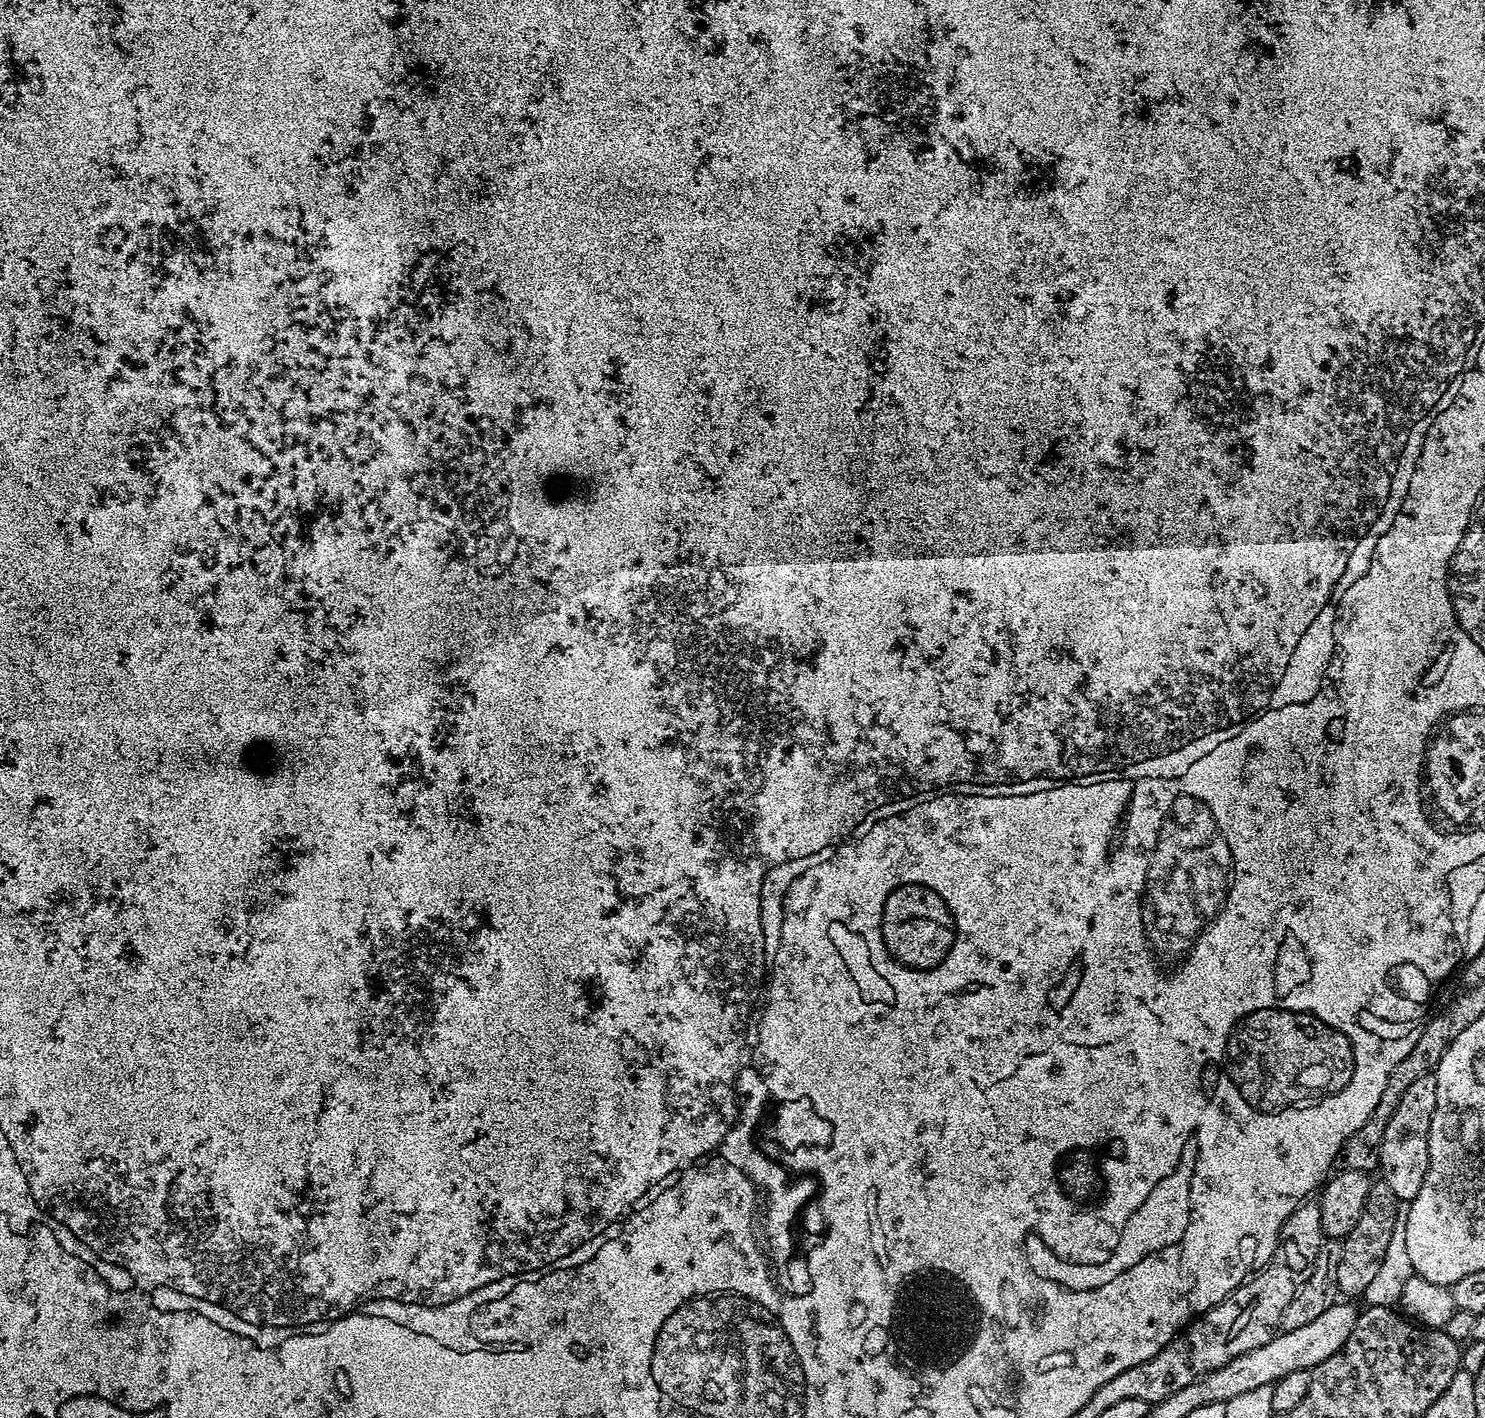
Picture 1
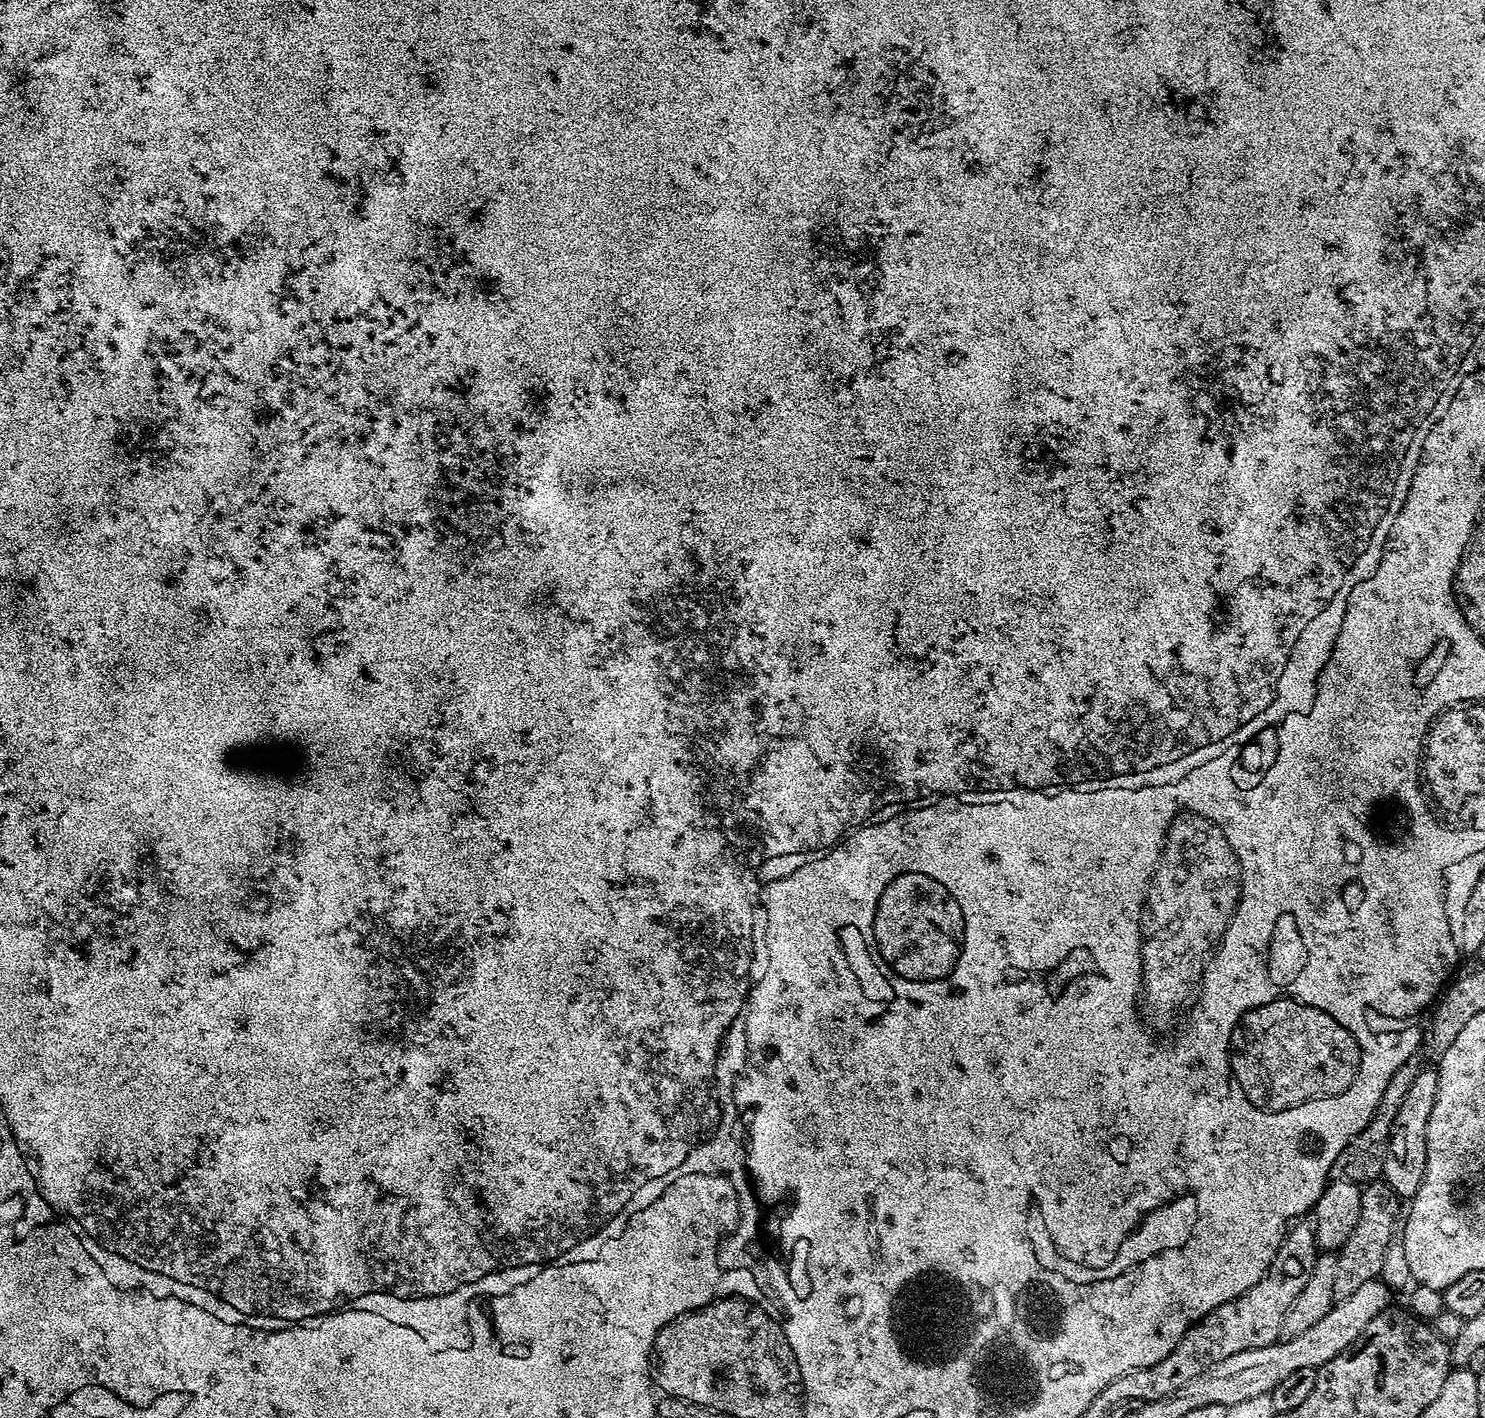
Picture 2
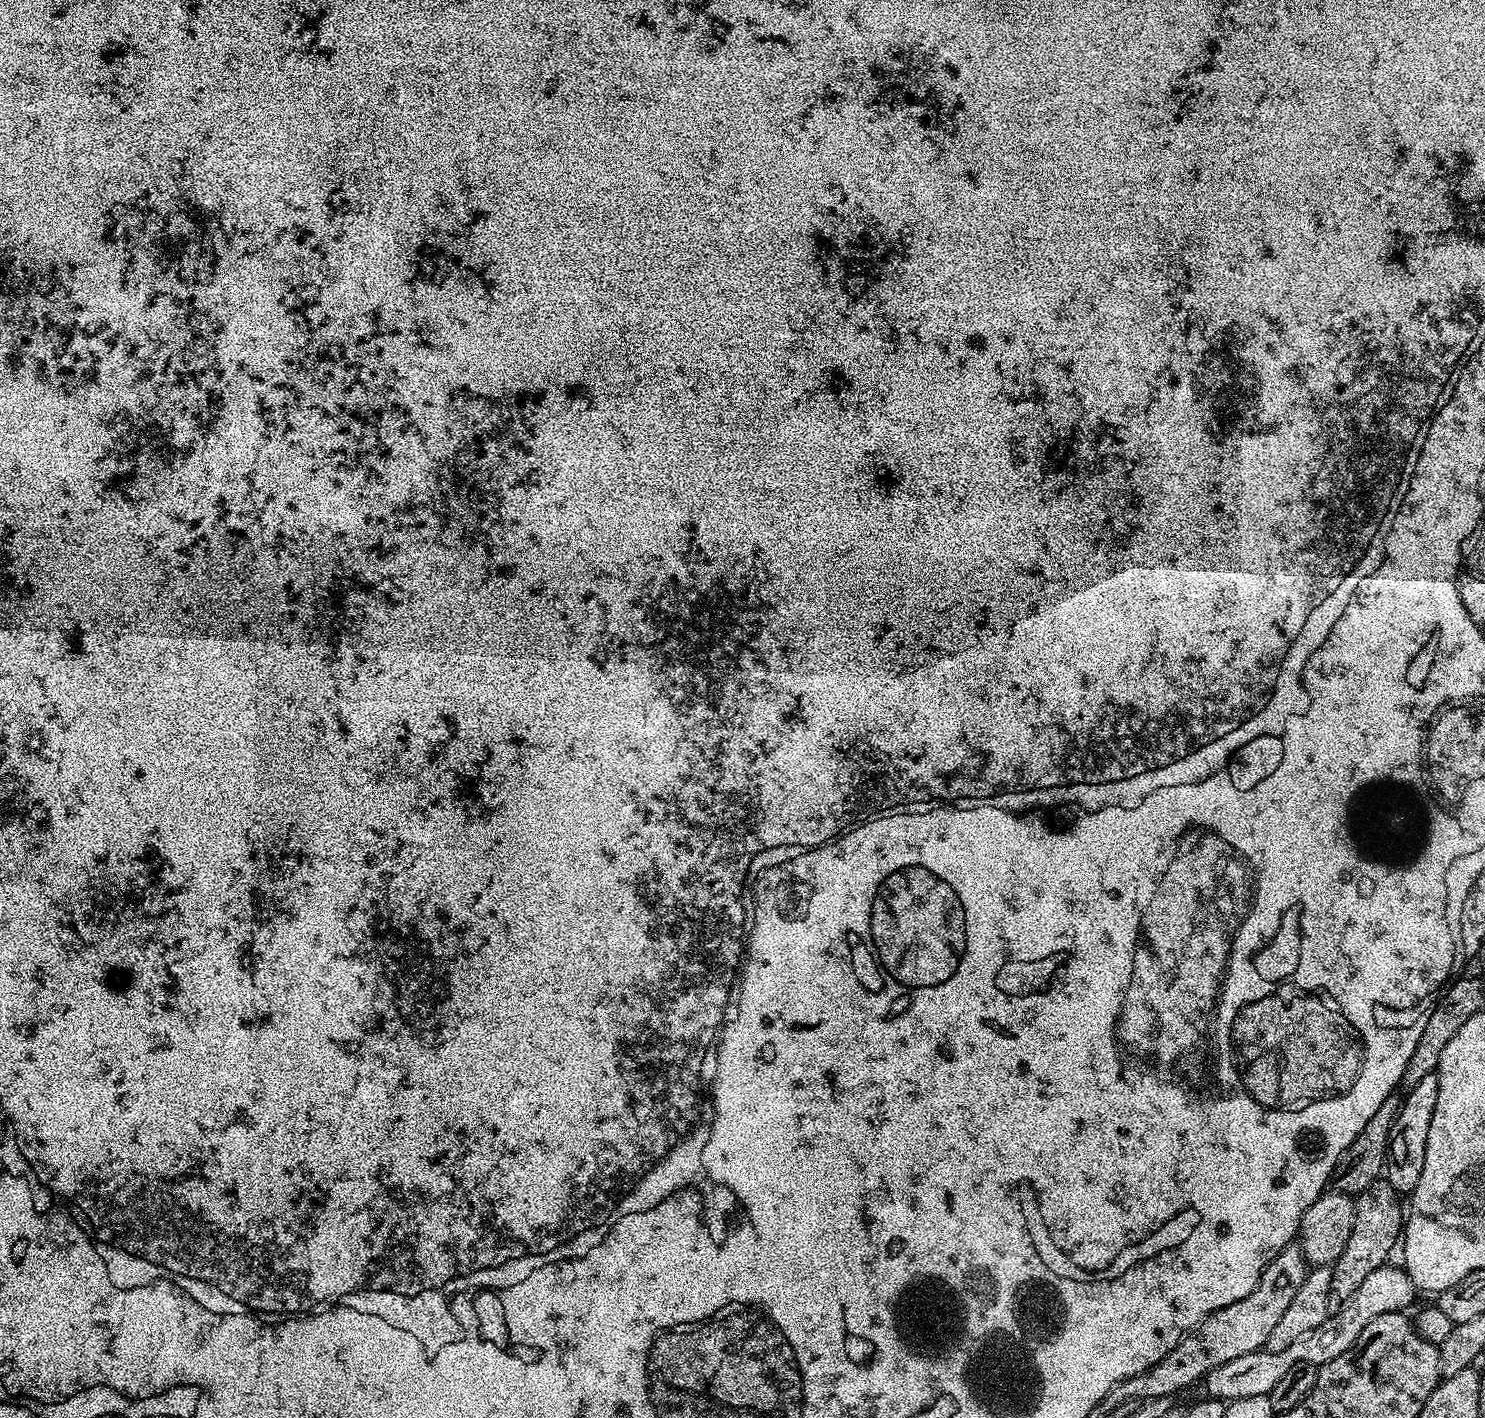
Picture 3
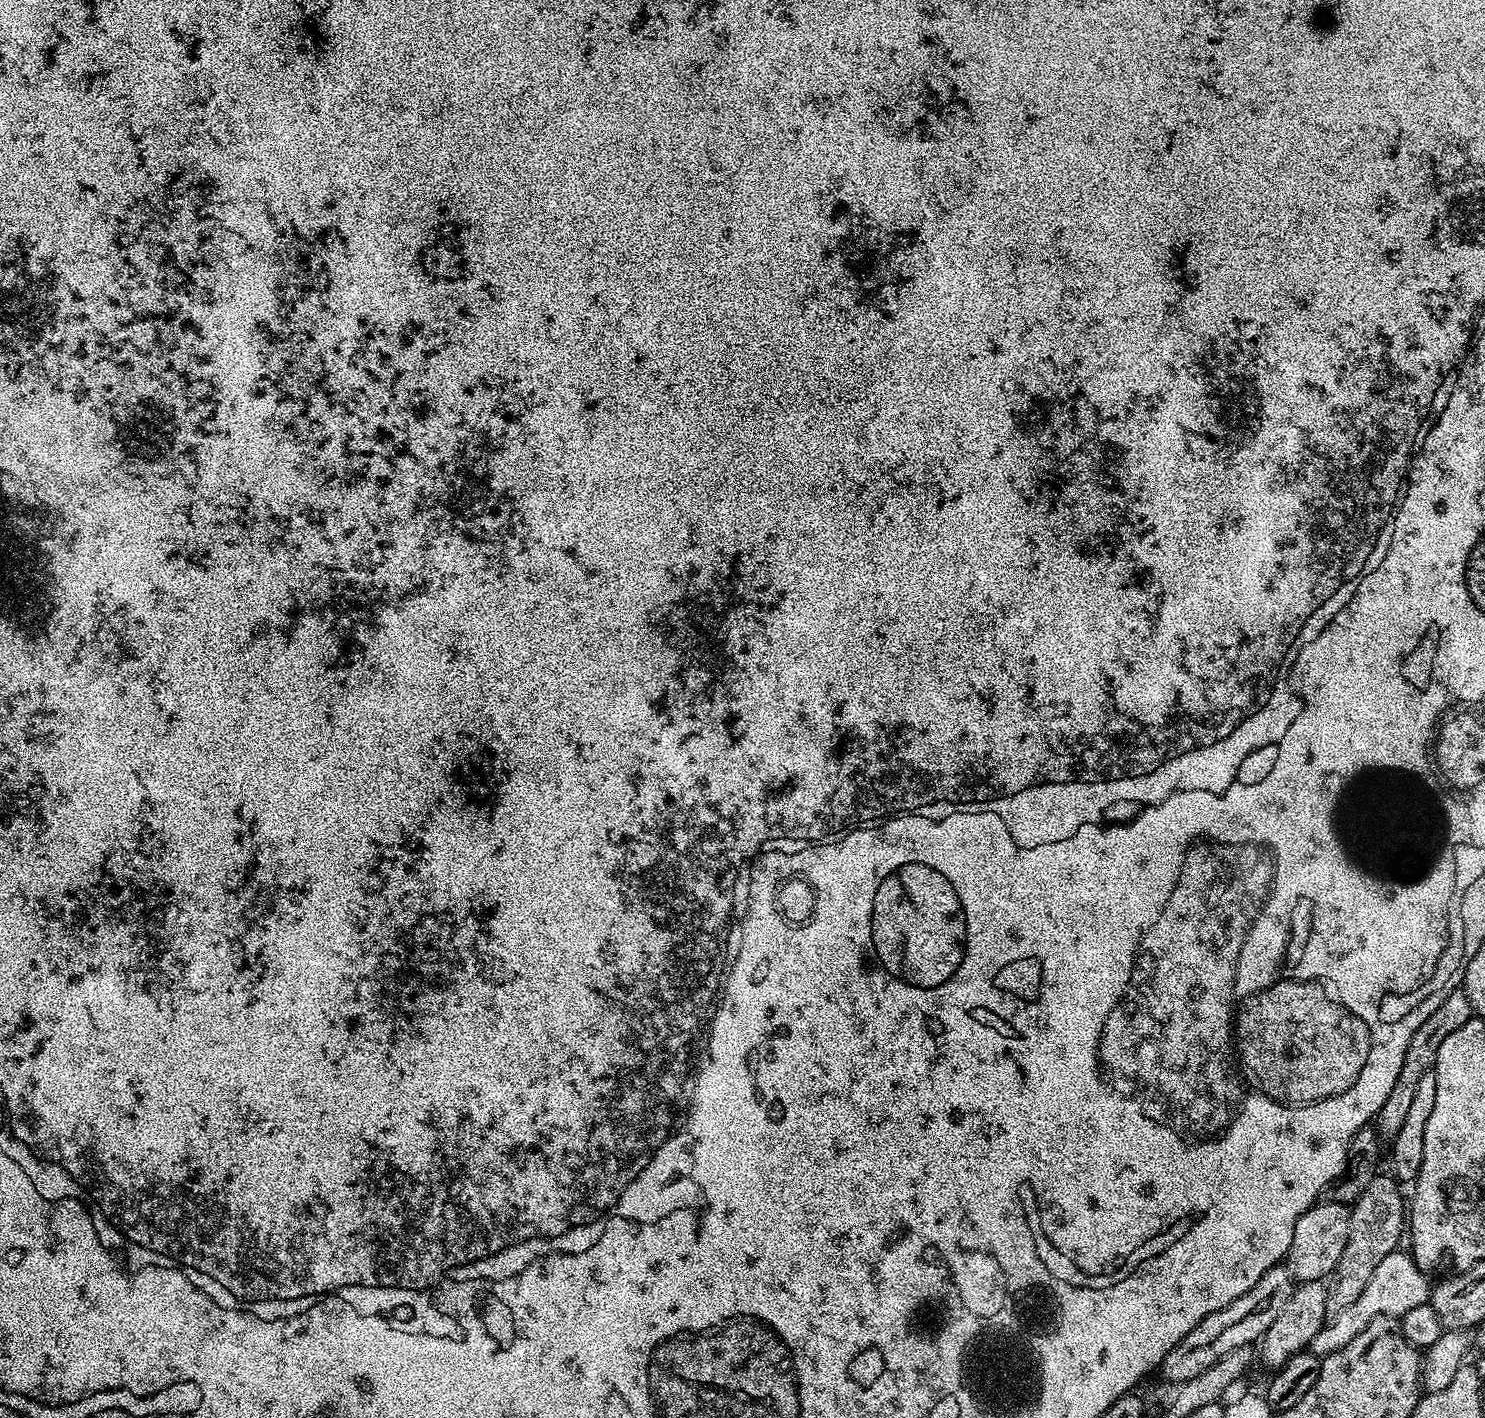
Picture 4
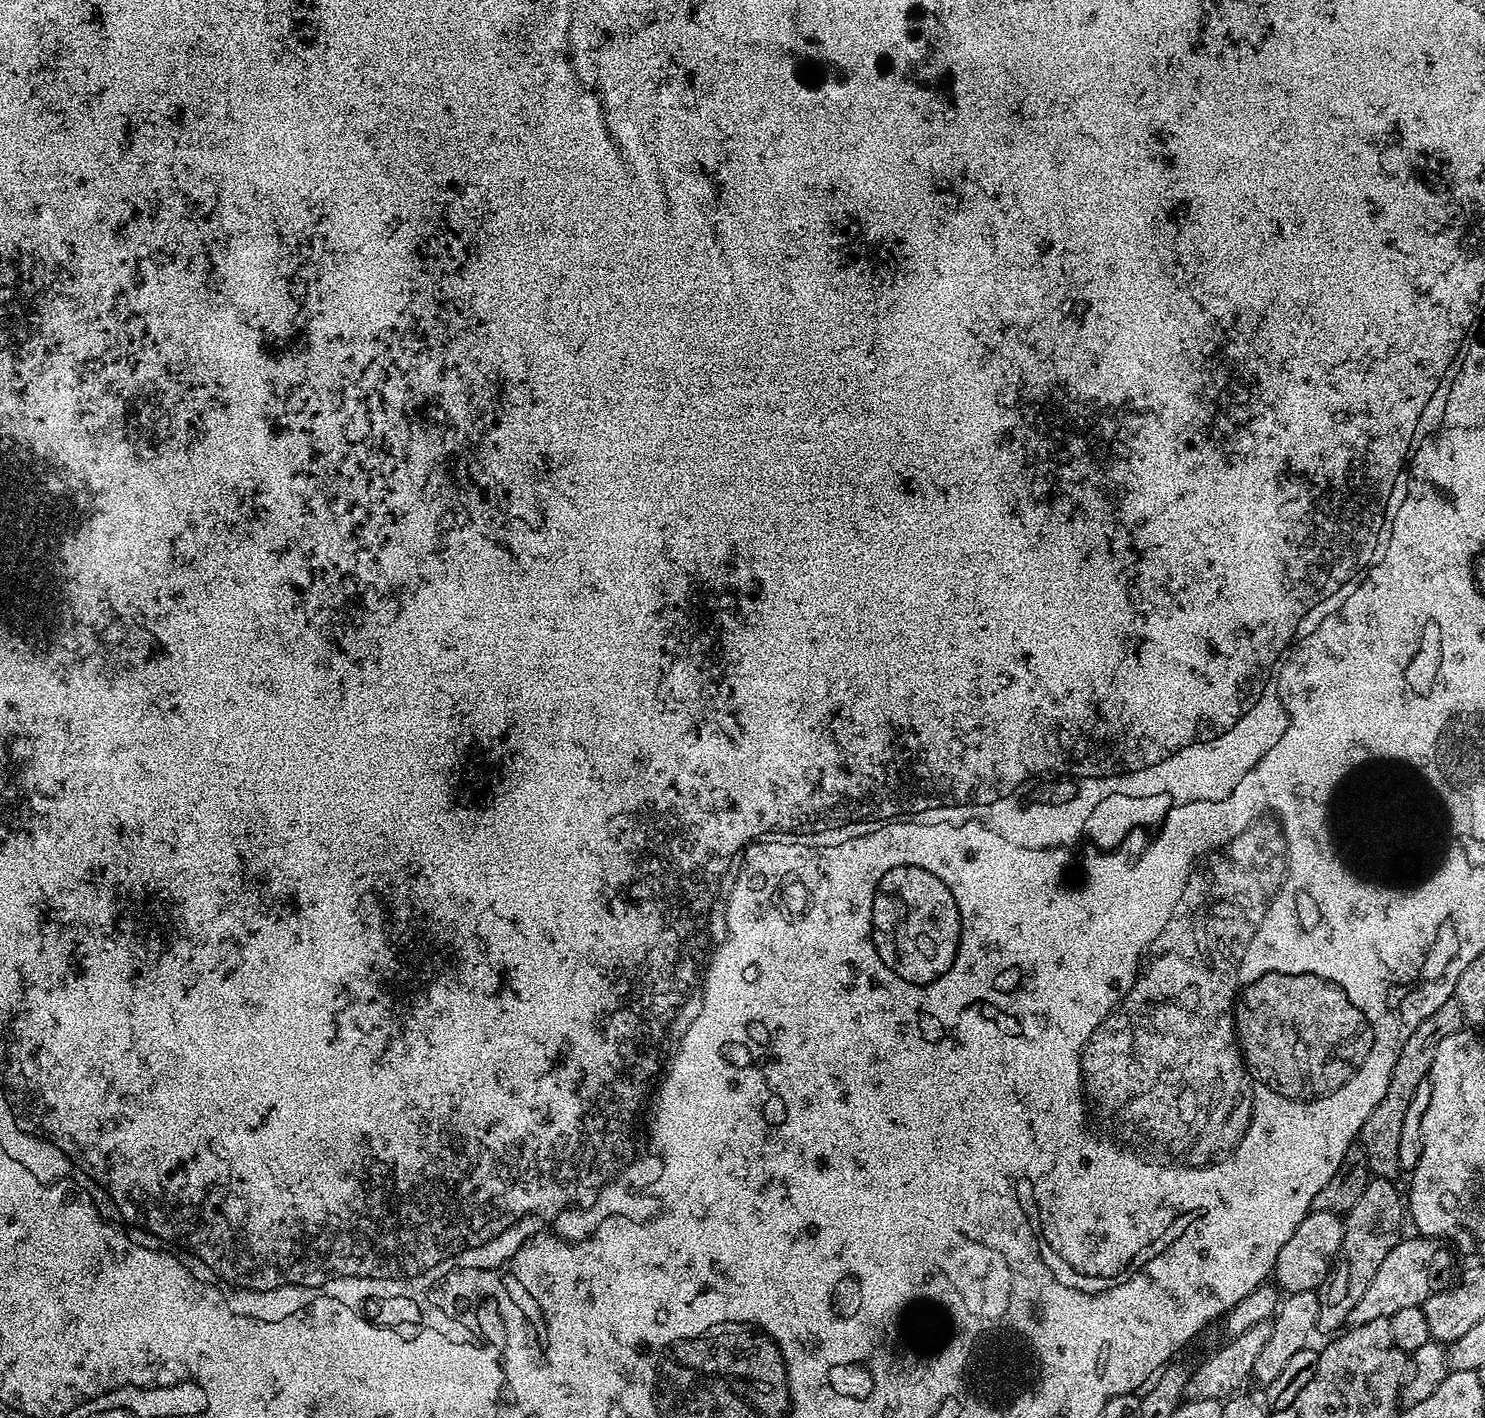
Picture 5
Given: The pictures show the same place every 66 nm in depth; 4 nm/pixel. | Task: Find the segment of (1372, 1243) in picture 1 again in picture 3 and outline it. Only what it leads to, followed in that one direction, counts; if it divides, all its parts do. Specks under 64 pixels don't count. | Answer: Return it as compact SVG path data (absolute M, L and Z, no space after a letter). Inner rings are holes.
M1386 1178L1366 1186L1366 1190L1355 1197L1354 1230L1350 1230L1350 1242L1346 1242L1346 1250L1342 1250L1336 1263L1331 1265L1333 1301L1343 1302L1350 1299L1369 1274L1374 1274L1374 1270L1389 1263L1394 1246L1401 1243L1406 1219L1406 1208L1403 1203L1400 1205L1400 1200L1401 1193L1396 1192Z

